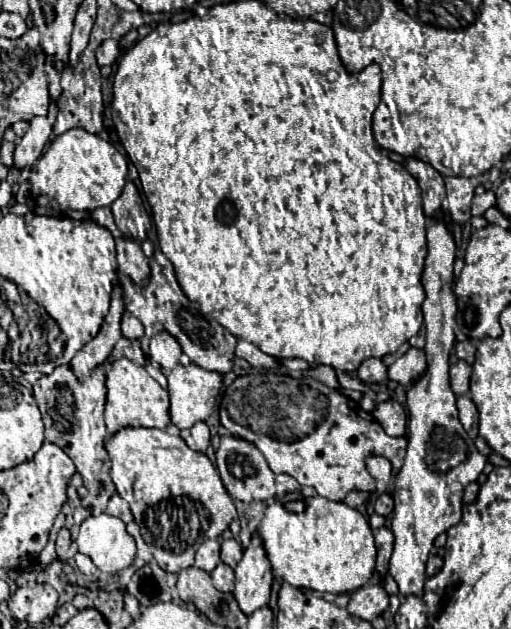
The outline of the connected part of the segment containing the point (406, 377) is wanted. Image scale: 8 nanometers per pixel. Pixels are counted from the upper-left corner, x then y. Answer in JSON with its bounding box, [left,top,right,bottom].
[388,348,428,386]

